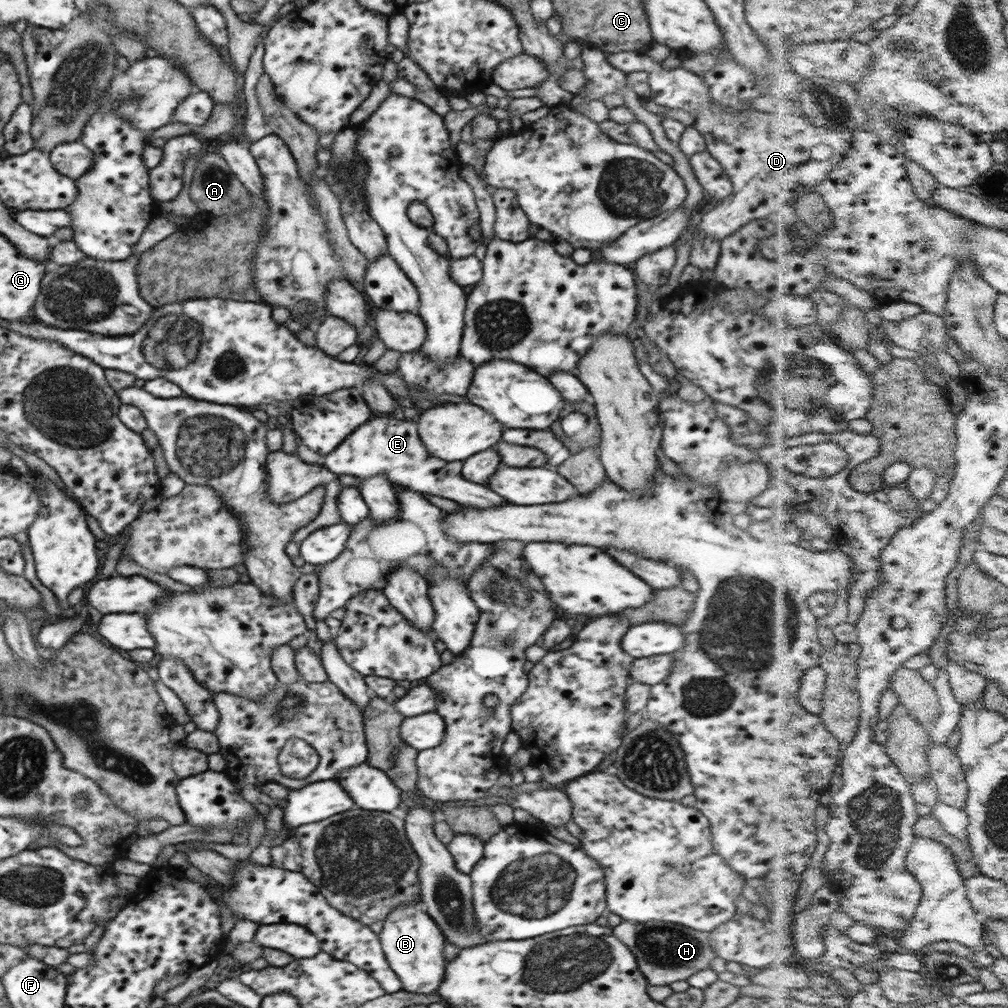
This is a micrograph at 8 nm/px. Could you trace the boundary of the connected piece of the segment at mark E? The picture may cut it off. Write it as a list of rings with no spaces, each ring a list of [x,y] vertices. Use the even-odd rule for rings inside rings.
[[[398,414],[389,417],[377,417],[358,426],[341,442],[340,446],[324,455],[324,464],[334,474],[356,476],[360,479],[374,475],[387,474],[396,488],[402,487],[413,491],[432,494],[454,500],[459,505],[472,508],[492,508],[506,504],[506,500],[485,486],[466,480],[461,475],[463,461],[443,461],[428,453],[417,431],[414,420],[406,422]]]

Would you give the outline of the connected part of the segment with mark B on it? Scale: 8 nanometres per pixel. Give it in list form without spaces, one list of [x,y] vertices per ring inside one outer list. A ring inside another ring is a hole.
[[[419,899],[410,904],[401,904],[384,920],[384,928],[379,935],[382,950],[389,967],[396,973],[406,992],[416,994],[437,994],[436,990],[445,975],[447,961],[442,955],[445,947],[445,936],[426,912],[425,904]]]

